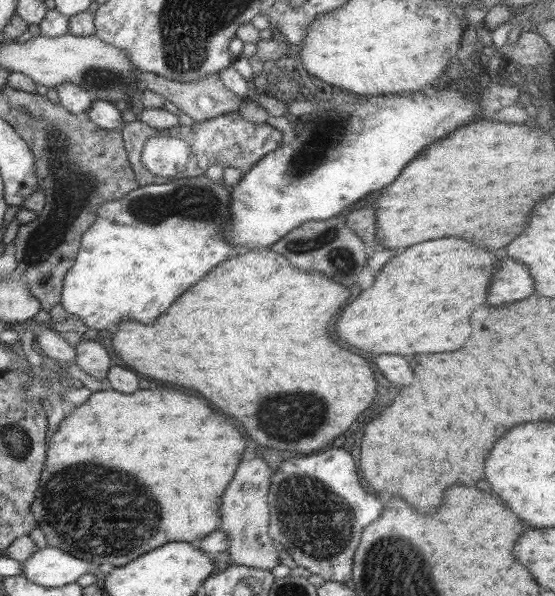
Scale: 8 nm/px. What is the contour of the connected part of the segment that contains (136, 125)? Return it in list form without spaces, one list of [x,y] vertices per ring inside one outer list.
[[[134,120],[128,124],[123,124],[120,127],[120,133],[127,153],[127,160],[138,185],[140,187],[148,187],[148,184],[143,179],[144,174],[147,174],[148,171],[140,163],[140,151],[147,138],[153,137],[156,132],[140,120]]]

